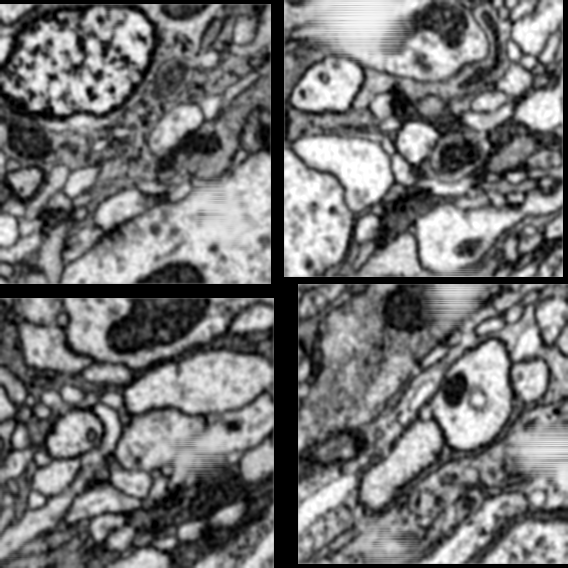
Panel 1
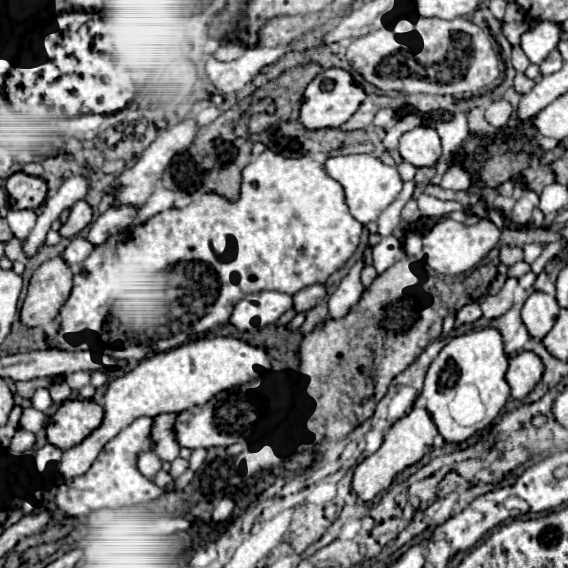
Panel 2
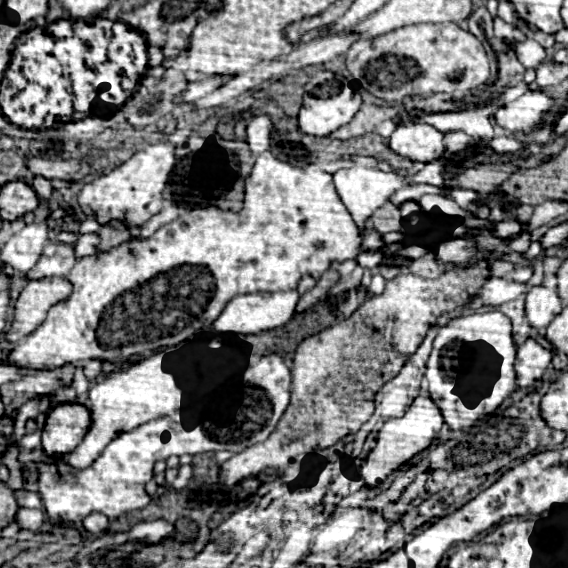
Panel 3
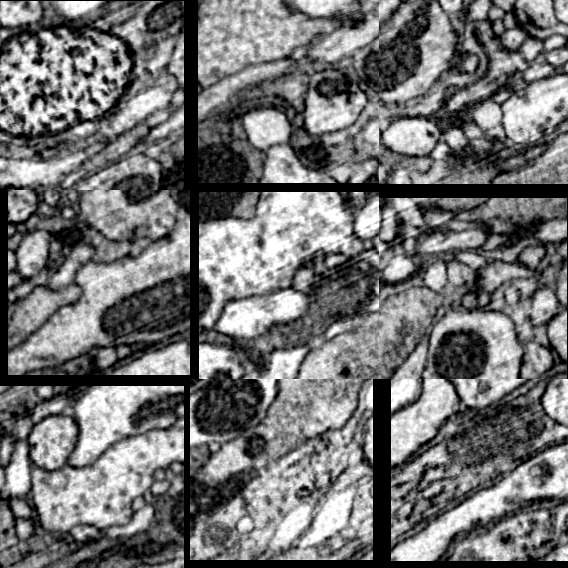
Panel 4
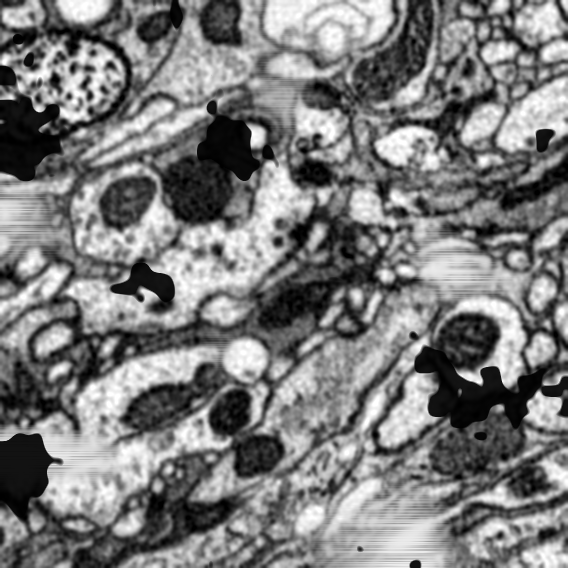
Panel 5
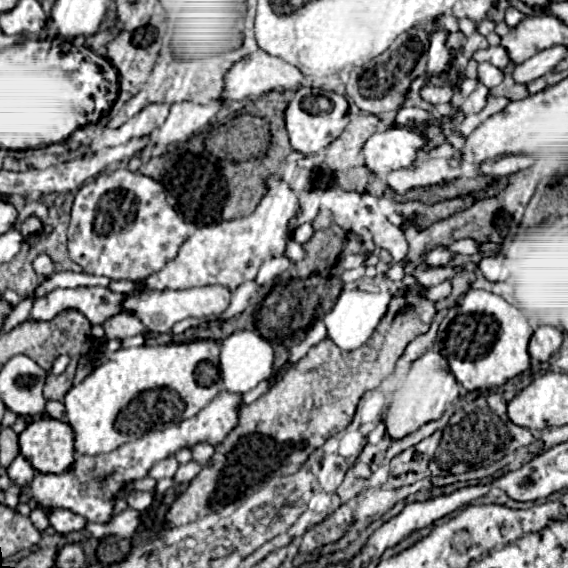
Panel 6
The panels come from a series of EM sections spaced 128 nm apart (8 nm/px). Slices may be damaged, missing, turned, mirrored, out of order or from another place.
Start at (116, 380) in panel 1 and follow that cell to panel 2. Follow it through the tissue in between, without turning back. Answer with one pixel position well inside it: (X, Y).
(53, 364)

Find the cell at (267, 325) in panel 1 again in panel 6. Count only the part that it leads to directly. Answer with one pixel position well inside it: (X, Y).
(159, 310)

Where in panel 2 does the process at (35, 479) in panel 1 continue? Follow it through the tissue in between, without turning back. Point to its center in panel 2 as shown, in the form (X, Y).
(170, 382)

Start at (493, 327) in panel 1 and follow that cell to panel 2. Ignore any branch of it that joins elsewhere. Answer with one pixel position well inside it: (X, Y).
(494, 307)

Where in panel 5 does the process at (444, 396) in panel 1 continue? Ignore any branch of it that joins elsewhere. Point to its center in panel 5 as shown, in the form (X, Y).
(478, 346)

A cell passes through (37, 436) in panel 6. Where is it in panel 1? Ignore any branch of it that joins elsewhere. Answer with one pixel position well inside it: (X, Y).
(79, 431)

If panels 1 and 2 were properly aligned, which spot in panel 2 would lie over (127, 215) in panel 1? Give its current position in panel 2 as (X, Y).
(141, 212)

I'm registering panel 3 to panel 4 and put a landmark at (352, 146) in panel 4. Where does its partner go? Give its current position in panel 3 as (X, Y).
(344, 153)

